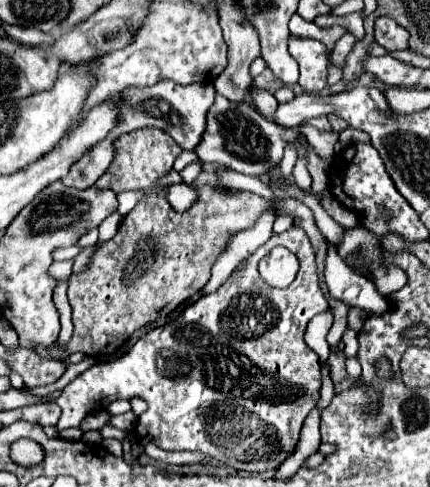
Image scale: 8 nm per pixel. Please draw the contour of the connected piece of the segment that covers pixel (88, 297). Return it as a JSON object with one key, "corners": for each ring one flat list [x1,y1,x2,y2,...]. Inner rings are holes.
{"corners":[[204,185,198,188,197,192,197,201,185,213,175,213,165,199,145,199,145,201,137,203,123,217,123,223,121,223,117,235,113,239,105,241,105,243,99,241,97,251,93,253,89,265,81,273,73,273,69,277,67,295,69,295,69,303,73,307,73,325,75,325,71,341,65,347,59,345,59,343,53,343,53,347,33,347,33,351,39,353,41,357,49,357,49,359,67,359,75,351,85,353,89,357,103,357,103,355,117,353,127,343,127,339,133,335,133,331,141,329,145,323,149,323,149,319,155,319,157,315,171,315,183,301,187,301,191,295,195,295,209,281,211,267,217,261,217,257,225,251,231,237,235,233,239,233,239,231,249,229,267,209,275,209,277,215,291,215,293,225,301,227,309,235,311,245,313,245,315,255,317,255,319,283,321,283,321,289,325,293,325,299,329,301,329,309,331,309,331,313,335,317,333,327,327,333,327,343,329,343,329,347,337,349,337,343,341,341,341,335,347,329,349,305,343,305,341,301,333,299,329,295,327,285,325,285,323,263,325,263,327,245,325,245,325,239,323,239,321,231,315,225,311,209,305,207,297,199,269,201,265,197,259,197,259,195,251,193,251,191,227,191,227,189,217,189,217,187]]}

